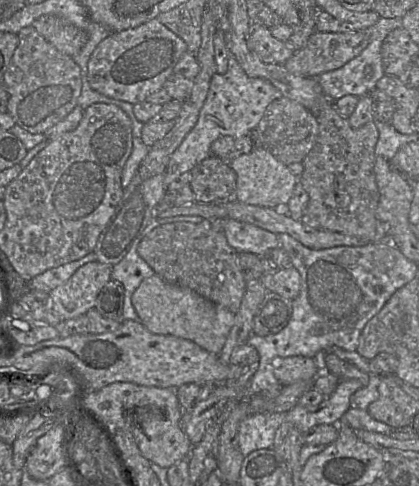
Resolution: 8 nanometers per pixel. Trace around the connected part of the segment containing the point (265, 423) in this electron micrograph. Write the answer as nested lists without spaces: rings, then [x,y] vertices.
[[[285,412],[255,414],[242,420],[238,428],[239,448],[244,457],[260,449],[270,449],[275,433],[285,421]]]

